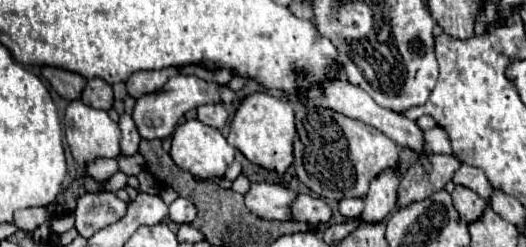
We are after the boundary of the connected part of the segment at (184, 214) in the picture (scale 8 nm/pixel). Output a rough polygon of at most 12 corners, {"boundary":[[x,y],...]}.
{"boundary":[[186,198],[168,206],[168,218],[176,224],[190,224],[196,208]]}

